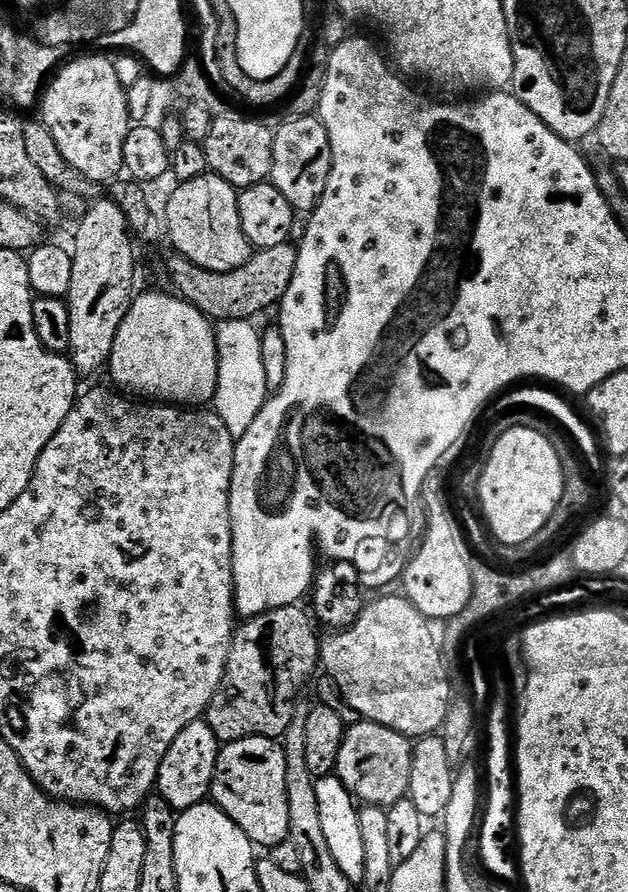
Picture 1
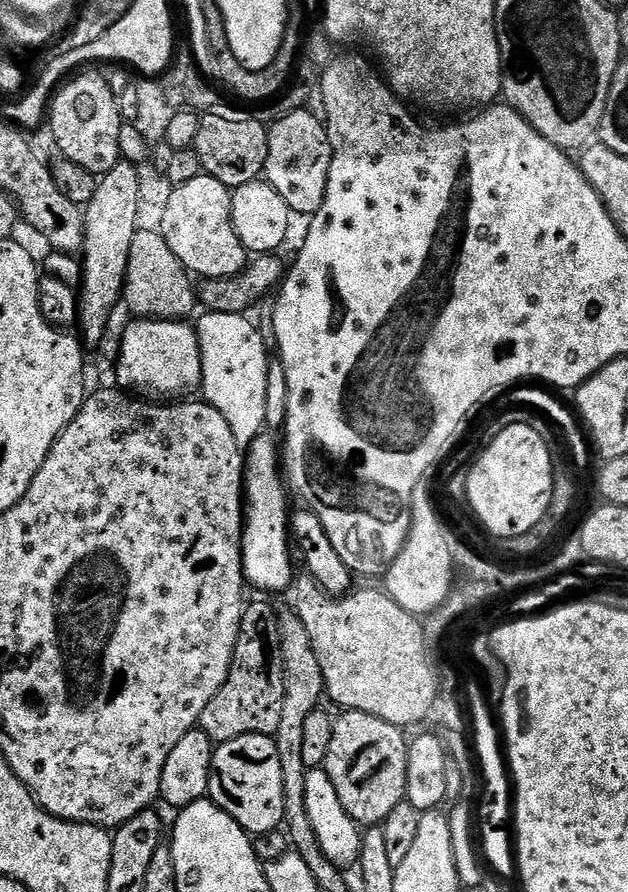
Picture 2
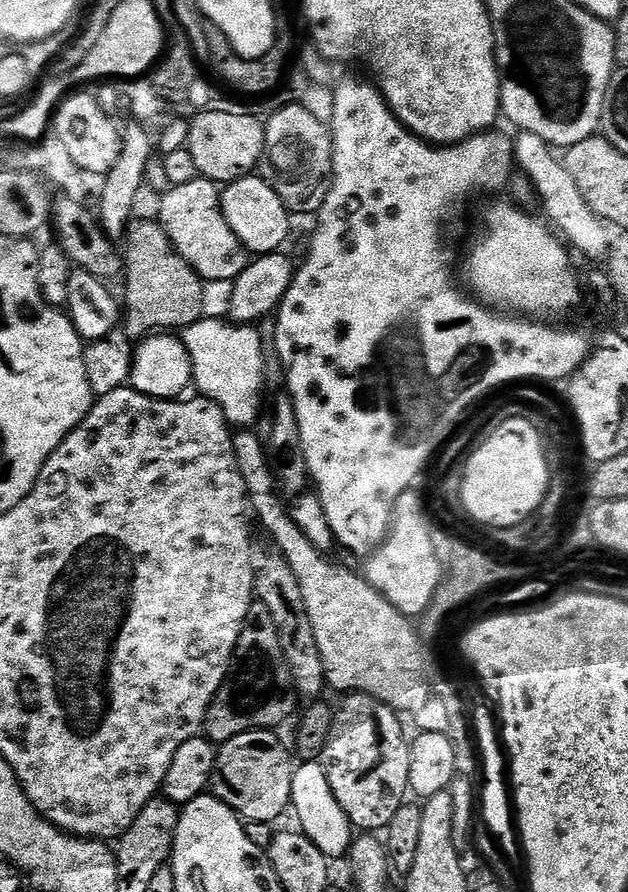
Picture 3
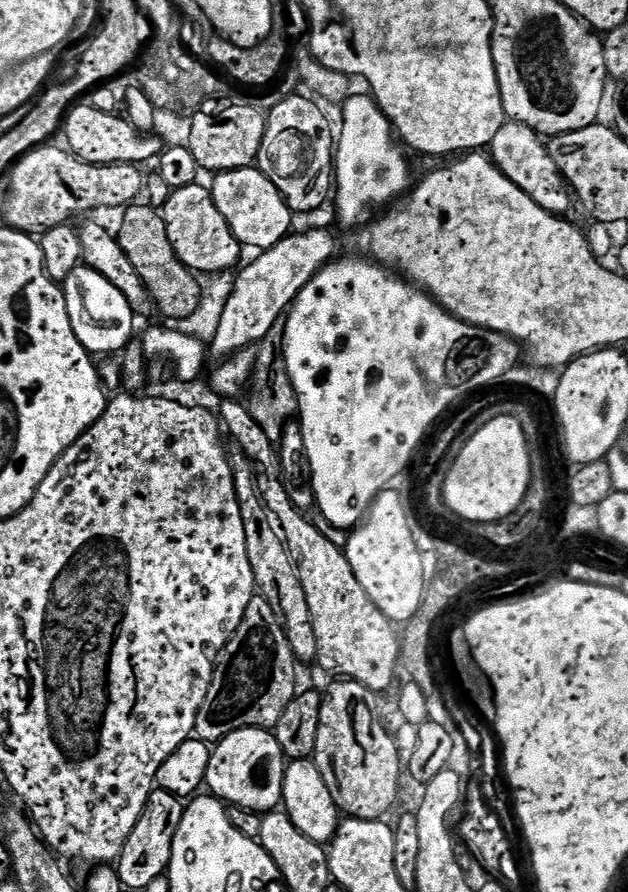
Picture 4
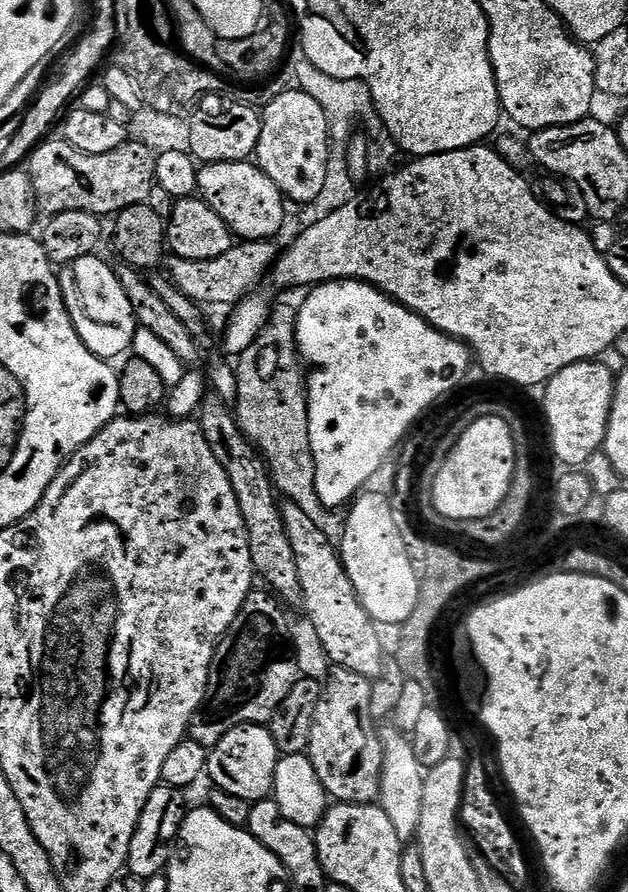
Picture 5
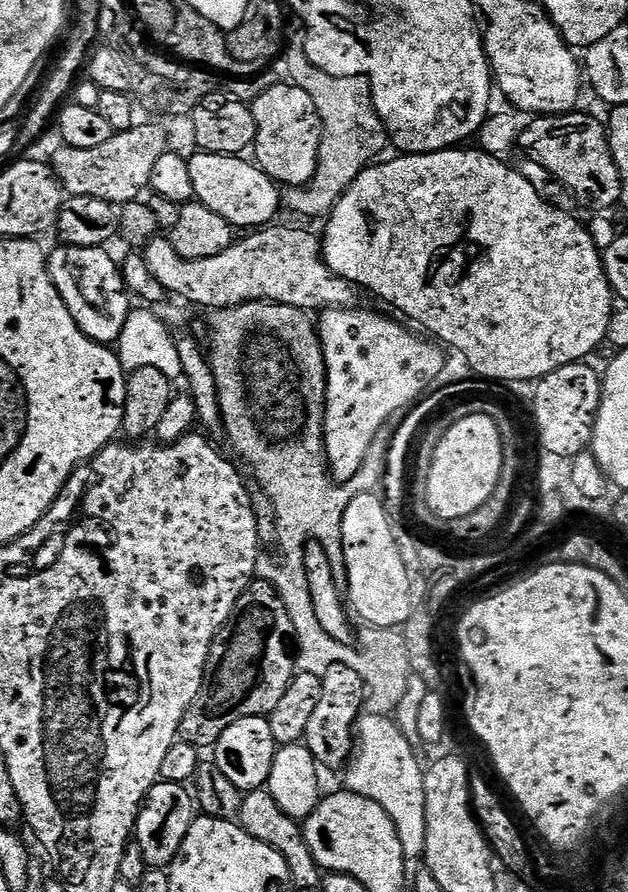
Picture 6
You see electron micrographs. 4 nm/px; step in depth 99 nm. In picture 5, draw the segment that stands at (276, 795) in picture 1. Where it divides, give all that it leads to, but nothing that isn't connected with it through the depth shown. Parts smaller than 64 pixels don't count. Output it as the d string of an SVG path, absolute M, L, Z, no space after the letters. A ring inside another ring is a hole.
M244 724L241 728L230 730L210 749L207 775L212 776L212 784L234 798L249 802L269 799L274 792L276 763L281 755L276 751L274 738L267 727L259 724Z

